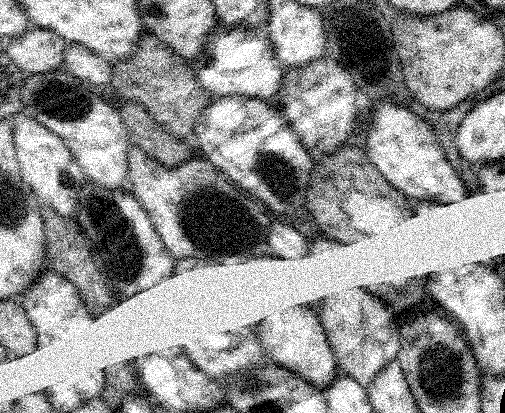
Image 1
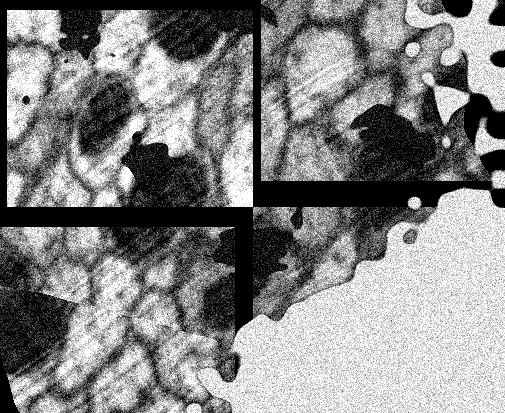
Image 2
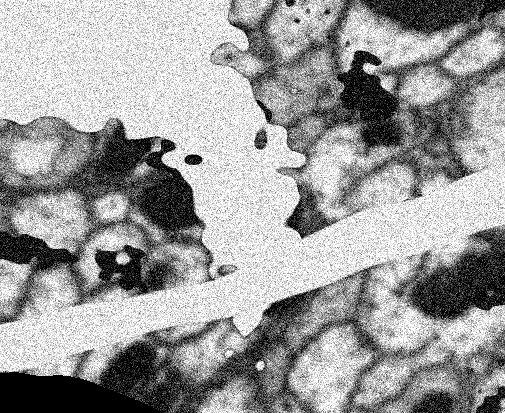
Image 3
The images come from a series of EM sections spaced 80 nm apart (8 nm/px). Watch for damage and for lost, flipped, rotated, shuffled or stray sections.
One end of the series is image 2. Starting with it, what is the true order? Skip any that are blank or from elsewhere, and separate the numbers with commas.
2, 1, 3

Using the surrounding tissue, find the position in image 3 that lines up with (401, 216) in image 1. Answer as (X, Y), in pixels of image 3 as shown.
(13, 147)

